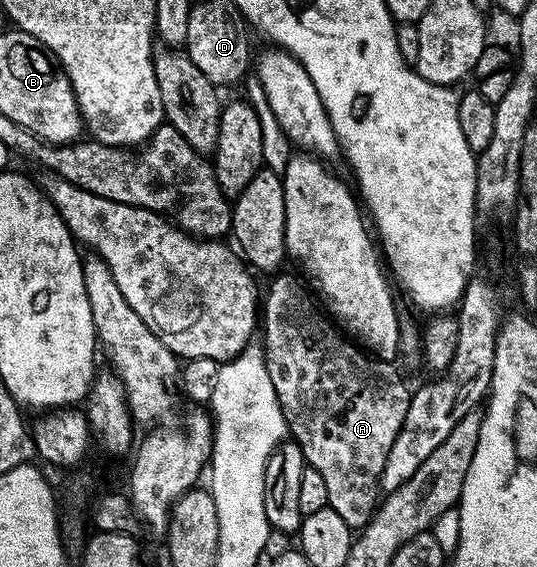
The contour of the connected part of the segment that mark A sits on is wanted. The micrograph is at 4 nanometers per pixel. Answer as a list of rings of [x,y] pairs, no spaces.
[[[278,272],[273,275],[274,280],[270,284],[270,291],[264,294],[264,330],[266,326],[266,342],[264,341],[265,358],[268,368],[268,376],[272,376],[272,388],[276,388],[276,400],[280,400],[280,408],[284,412],[286,429],[292,435],[293,441],[297,442],[302,450],[302,455],[306,457],[307,466],[316,468],[320,476],[324,476],[324,484],[328,484],[329,506],[335,510],[352,528],[361,528],[374,517],[376,507],[379,505],[380,483],[384,464],[388,460],[388,452],[392,452],[392,444],[396,441],[396,436],[404,424],[404,416],[408,412],[411,391],[406,390],[402,383],[402,378],[398,375],[397,365],[394,362],[380,361],[373,355],[366,353],[353,341],[350,341],[341,329],[327,316],[321,305],[314,303],[315,295],[308,289],[307,283],[302,282],[294,274],[282,274]]]

